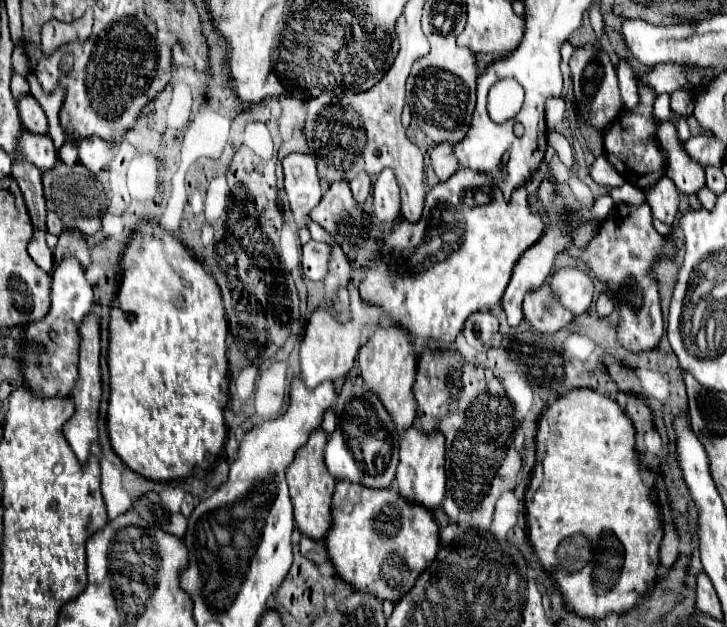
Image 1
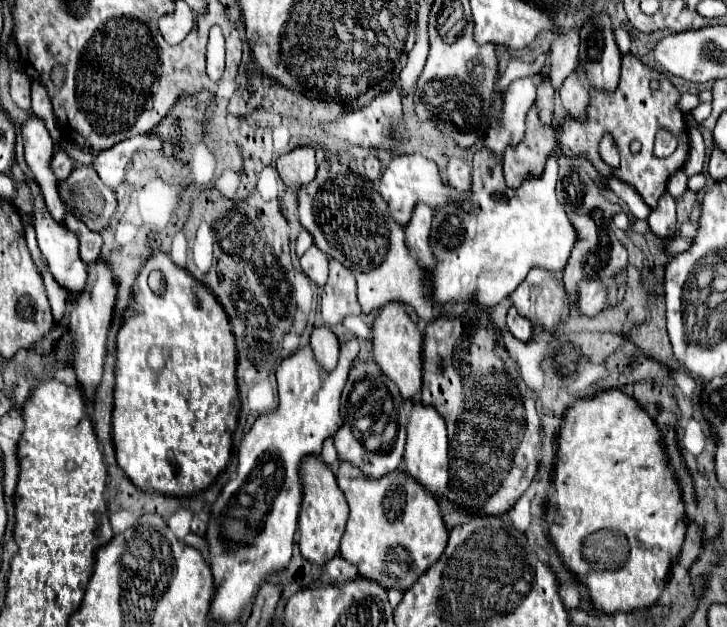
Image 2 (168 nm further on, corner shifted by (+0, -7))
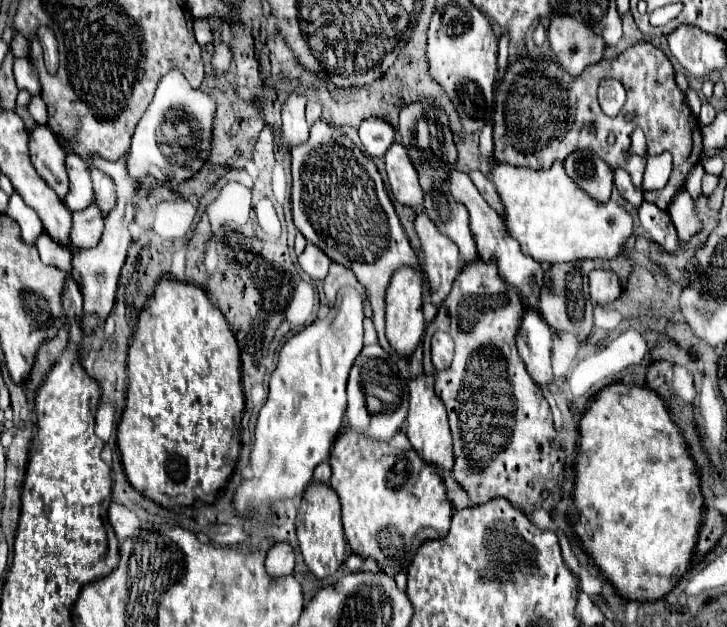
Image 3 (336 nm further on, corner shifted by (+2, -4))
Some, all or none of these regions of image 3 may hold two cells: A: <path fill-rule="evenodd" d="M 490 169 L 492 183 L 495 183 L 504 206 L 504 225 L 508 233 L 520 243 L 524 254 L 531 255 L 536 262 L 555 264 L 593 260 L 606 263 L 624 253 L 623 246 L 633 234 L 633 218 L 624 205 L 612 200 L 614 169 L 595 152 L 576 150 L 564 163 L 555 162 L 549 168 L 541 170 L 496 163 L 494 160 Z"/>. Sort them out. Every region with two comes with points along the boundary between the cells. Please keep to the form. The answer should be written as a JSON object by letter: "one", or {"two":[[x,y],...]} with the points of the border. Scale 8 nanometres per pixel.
{"A":{"two":[[564,163],[563,167],[566,173],[596,200],[604,202],[608,198],[611,199]]}}

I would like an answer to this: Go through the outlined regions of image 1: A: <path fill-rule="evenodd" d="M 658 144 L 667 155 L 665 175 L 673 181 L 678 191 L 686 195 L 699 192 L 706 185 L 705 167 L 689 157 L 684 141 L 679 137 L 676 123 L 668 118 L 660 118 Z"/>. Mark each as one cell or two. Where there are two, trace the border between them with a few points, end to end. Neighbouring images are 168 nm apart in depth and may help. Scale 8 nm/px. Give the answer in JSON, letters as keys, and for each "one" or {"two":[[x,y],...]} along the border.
{"A":"one"}

